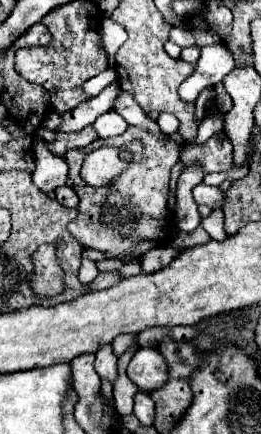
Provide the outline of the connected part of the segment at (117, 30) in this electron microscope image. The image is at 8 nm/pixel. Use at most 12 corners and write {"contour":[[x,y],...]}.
{"contour":[[110,18],[99,26],[105,51],[115,55],[127,39],[125,29]]}

